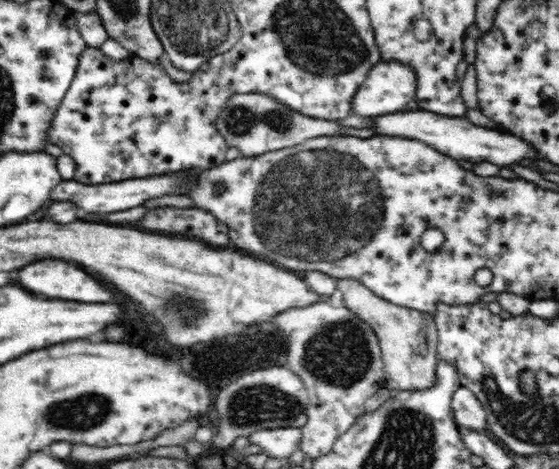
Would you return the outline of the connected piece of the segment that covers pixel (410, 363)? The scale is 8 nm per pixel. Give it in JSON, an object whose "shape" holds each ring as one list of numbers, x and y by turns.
{"shape":[[356,280,335,281,337,289,342,292,344,306,368,323,378,337,384,362,385,387,396,391,424,391,432,387,436,383,436,365,440,360,434,315,386,302]]}

